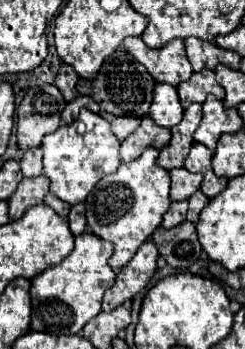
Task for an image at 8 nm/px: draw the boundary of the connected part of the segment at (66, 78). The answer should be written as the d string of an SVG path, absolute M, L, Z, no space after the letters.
M61 64L57 80L55 80L55 86L61 90L65 102L71 102L71 100L75 100L79 96L77 88L75 88L77 80L79 80L79 74L71 68L71 64Z

